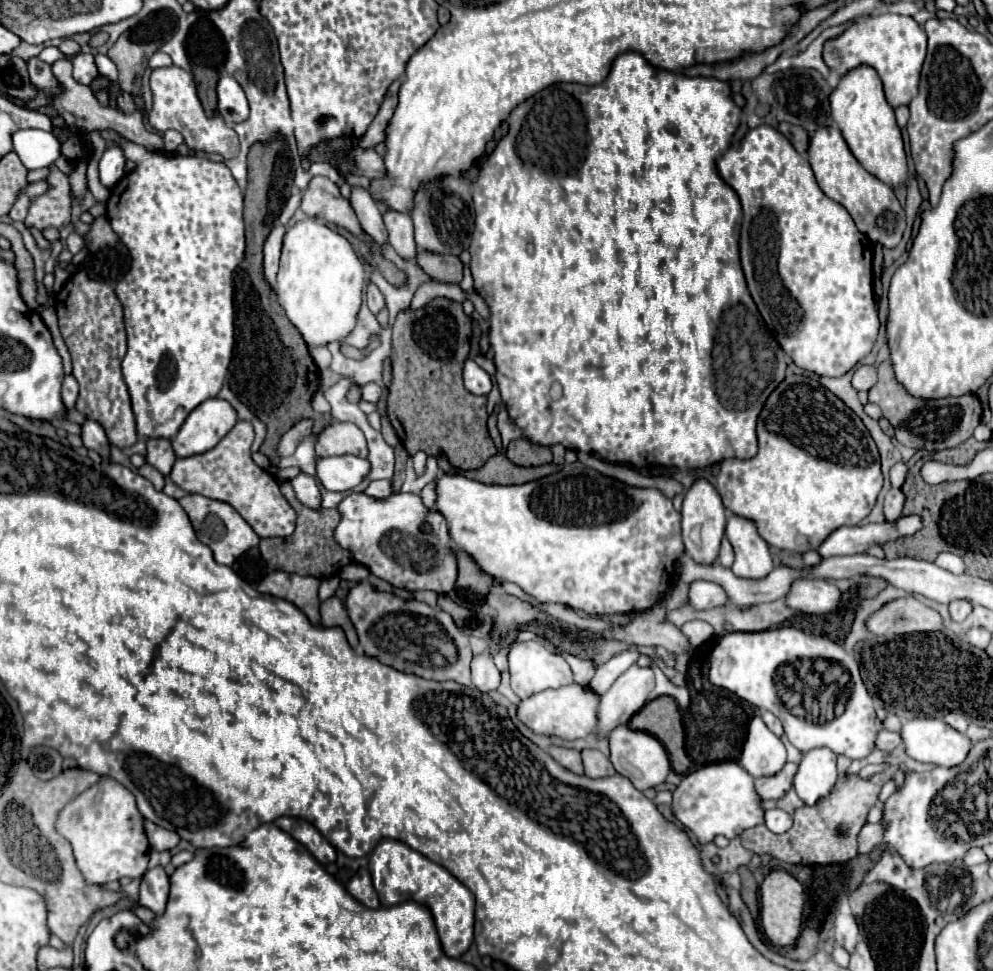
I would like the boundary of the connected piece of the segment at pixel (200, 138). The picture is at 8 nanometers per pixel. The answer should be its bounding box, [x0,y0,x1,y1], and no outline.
[149,66,239,160]

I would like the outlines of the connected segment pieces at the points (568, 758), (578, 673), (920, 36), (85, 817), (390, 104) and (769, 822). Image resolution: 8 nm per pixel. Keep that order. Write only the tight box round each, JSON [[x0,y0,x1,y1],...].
[[549,746,583,774],[562,652,596,687],[823,14,927,108],[55,778,151,886],[359,80,401,148],[765,808,791,834]]

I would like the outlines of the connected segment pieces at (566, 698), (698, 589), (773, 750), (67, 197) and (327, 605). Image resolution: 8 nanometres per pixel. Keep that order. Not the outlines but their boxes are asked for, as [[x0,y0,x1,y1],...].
[[517,684,599,740],[687,580,725,610],[739,716,787,778],[25,168,71,230],[321,598,357,648]]

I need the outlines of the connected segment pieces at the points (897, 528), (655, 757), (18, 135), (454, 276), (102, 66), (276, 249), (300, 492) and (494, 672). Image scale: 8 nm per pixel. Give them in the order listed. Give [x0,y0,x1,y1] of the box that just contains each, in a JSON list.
[[819,514,923,558],[609,726,671,790],[13,128,61,170],[415,250,463,284],[95,54,117,80],[263,226,285,286],[297,474,321,508],[471,654,501,694]]

